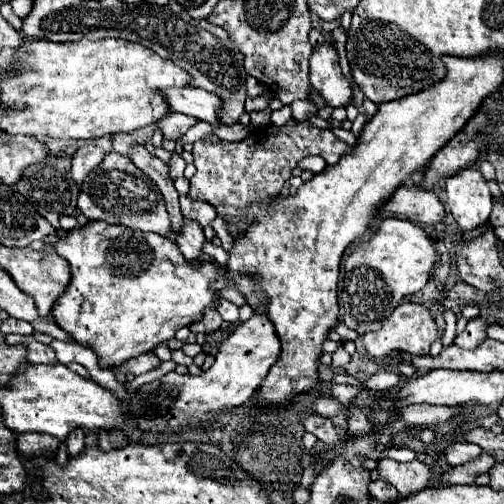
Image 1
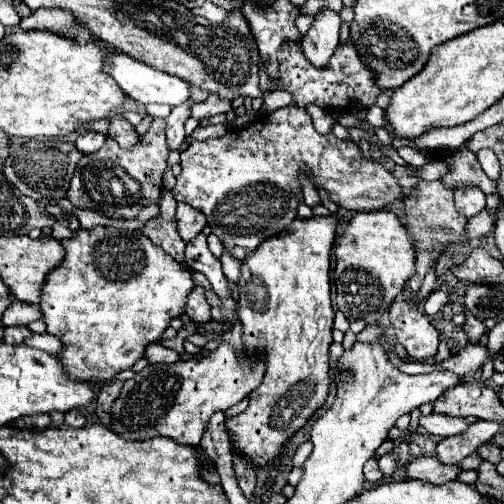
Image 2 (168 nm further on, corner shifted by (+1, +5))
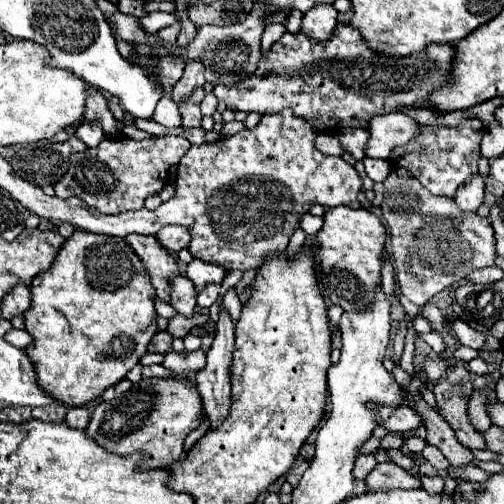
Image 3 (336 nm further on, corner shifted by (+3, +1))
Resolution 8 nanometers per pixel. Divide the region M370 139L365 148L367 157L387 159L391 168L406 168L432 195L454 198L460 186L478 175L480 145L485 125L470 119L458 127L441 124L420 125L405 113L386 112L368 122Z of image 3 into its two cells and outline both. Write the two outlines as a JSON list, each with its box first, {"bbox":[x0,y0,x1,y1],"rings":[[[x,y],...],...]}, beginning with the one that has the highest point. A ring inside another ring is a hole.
[{"bbox":[365,112,422,159],"rings":[[[386,112],[375,115],[368,122],[370,139],[365,148],[367,157],[389,159],[391,153],[422,135],[422,125],[405,113]]]},{"bbox":[389,119,485,198],"rings":[[[470,119],[458,127],[441,124],[422,125],[422,135],[403,147],[396,148],[389,159],[391,168],[406,168],[432,195],[454,198],[460,186],[478,175],[480,145],[485,125],[478,119]]]}]

